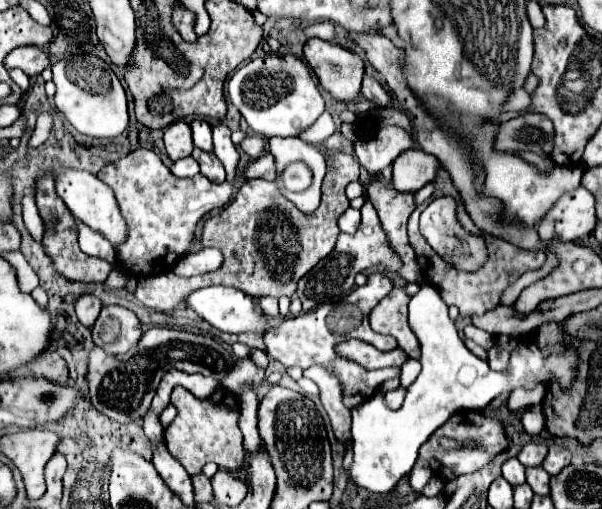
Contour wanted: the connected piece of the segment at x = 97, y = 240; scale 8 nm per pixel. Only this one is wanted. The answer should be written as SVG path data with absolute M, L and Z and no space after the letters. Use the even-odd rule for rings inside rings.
M76 219L76 231L78 231L80 249L86 255L106 259L108 263L112 263L116 267L116 257L114 257L114 251L112 251L112 243L108 243L108 239L104 239L104 235L98 235L98 231L92 231L92 227L80 223L78 219Z

